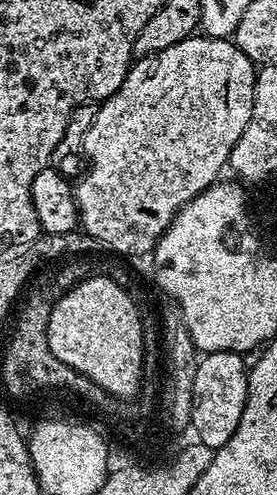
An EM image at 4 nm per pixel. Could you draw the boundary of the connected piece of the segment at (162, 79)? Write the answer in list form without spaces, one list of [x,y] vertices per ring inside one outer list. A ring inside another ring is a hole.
[[[193,35],[182,39],[182,43],[174,43],[174,47],[166,47],[162,51],[152,53],[148,57],[139,58],[129,69],[122,87],[107,101],[95,110],[94,116],[89,120],[88,130],[84,132],[82,153],[86,158],[86,172],[75,182],[76,207],[80,210],[80,225],[83,232],[91,237],[97,237],[101,246],[113,249],[116,253],[125,253],[128,257],[140,257],[151,254],[160,241],[160,237],[170,227],[170,223],[178,215],[178,211],[186,203],[190,203],[202,191],[215,185],[220,172],[225,172],[230,151],[234,151],[234,143],[246,131],[246,123],[250,123],[250,115],[254,107],[254,87],[256,86],[257,66],[251,59],[236,46],[235,40],[222,37],[209,37],[207,35]]]

